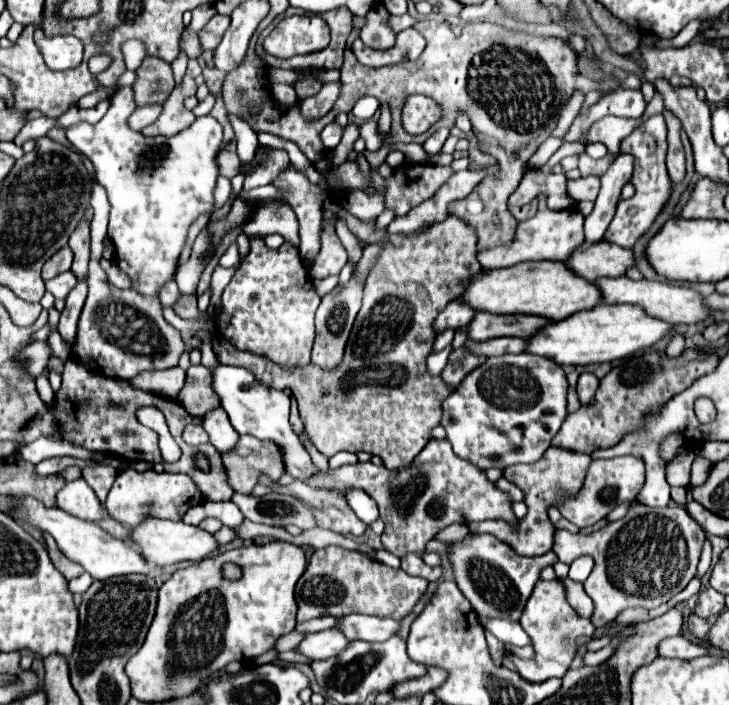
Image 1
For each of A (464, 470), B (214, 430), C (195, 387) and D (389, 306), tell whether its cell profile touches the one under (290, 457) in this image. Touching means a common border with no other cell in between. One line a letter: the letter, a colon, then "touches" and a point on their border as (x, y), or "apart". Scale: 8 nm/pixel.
A: touches (312, 475)
B: touches (229, 420)
C: touches (211, 382)
D: touches (240, 367)

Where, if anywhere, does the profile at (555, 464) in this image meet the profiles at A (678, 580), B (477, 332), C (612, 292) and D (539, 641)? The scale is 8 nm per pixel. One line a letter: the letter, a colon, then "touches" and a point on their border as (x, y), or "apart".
A: touches (552, 538)
B: apart
C: apart
D: apart

